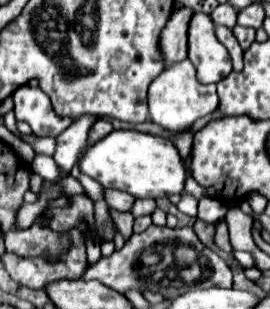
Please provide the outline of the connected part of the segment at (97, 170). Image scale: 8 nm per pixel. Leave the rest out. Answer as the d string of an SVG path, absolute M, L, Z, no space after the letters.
M114 129L104 139L92 143L92 147L88 147L80 157L78 165L84 175L96 179L104 189L126 191L136 199L158 199L170 193L178 195L184 189L186 179L186 167L168 139L134 129Z

